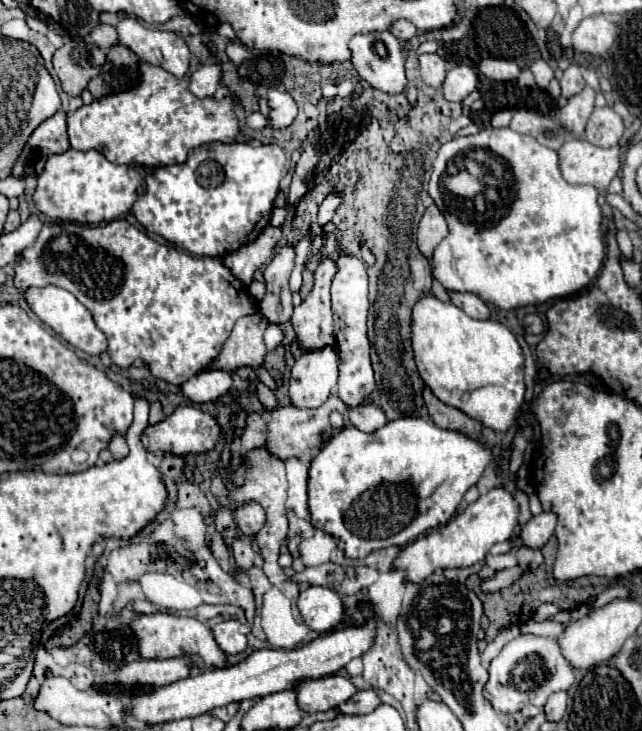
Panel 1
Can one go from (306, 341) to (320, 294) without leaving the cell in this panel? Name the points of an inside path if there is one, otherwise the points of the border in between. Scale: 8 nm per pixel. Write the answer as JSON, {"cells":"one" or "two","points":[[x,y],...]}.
{"cells":"one","points":[[315,299]]}

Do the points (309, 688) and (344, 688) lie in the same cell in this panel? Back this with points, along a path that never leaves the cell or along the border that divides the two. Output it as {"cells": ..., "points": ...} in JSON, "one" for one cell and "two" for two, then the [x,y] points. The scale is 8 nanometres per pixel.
{"cells":"one","points":[[329,693]]}

